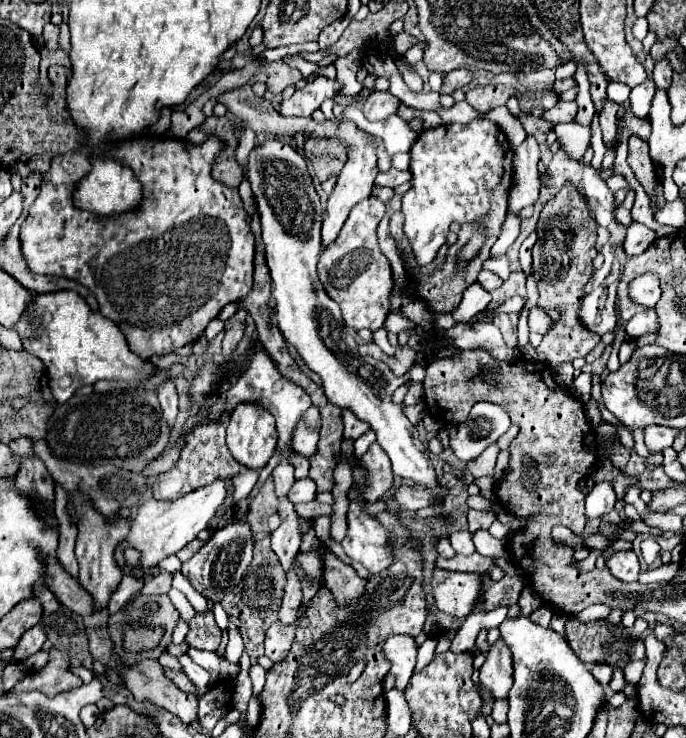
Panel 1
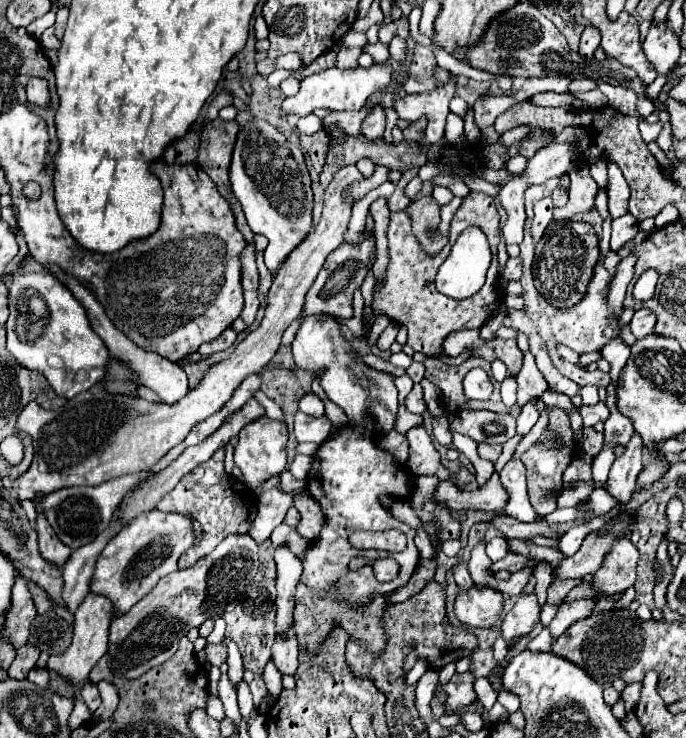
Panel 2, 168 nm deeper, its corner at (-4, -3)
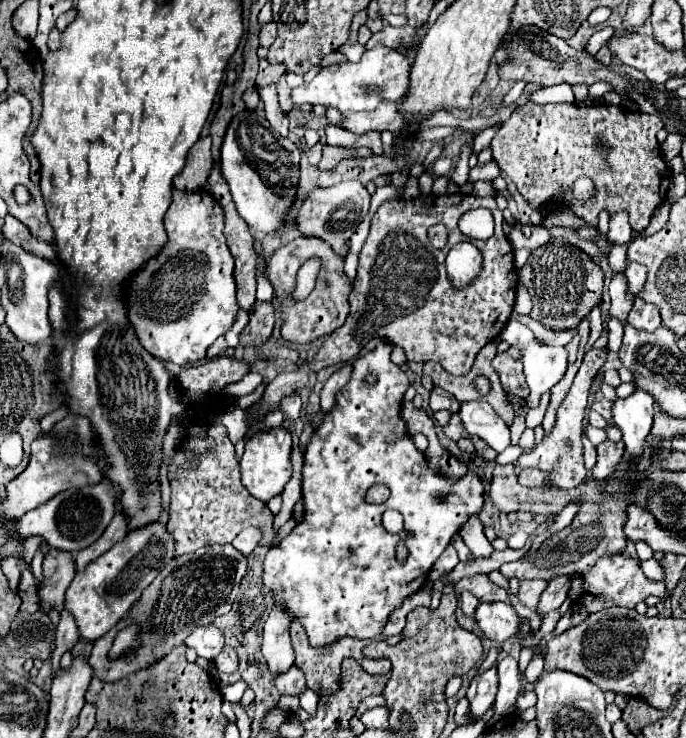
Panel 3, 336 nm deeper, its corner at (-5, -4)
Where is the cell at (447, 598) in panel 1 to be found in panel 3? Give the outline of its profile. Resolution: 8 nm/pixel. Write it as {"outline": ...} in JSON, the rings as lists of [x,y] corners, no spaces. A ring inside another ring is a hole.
{"outline":[[[480,603],[476,621],[482,633],[492,641],[506,641],[520,631],[520,617],[510,603]]]}

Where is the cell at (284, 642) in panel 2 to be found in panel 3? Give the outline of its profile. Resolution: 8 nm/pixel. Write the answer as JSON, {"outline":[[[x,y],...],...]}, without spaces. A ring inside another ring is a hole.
{"outline":[[[290,667],[284,675],[276,677],[276,689],[280,695],[296,695],[300,697],[306,691],[304,673],[298,667]]]}

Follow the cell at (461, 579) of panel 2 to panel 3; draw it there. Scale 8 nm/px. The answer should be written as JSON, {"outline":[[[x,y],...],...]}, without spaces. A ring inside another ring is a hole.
{"outline":[[[464,593],[462,595],[462,613],[466,615],[466,617],[474,617],[474,613],[476,613],[476,607],[480,605],[480,601],[476,599],[476,597],[472,597],[472,595],[468,595],[468,593]]]}

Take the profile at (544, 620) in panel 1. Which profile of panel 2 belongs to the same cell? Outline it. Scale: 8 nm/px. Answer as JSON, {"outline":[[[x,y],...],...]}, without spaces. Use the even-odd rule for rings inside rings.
{"outline":[[[543,628],[543,632],[539,636],[535,636],[531,642],[529,642],[529,650],[533,652],[549,652],[551,650],[551,644],[553,644],[553,638],[549,634],[549,628]]]}

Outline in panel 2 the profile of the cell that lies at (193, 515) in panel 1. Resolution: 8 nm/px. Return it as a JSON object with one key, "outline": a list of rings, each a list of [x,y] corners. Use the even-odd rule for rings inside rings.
{"outline":[[[149,510],[133,518],[111,542],[105,546],[95,566],[91,590],[105,594],[119,614],[127,612],[135,602],[149,594],[155,584],[177,570],[177,560],[193,544],[193,518],[177,512]]]}

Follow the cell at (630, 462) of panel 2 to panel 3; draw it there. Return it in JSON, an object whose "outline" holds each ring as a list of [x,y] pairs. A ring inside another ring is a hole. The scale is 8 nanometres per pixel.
{"outline":[[[636,389],[634,395],[618,399],[612,405],[612,417],[624,435],[622,441],[626,445],[626,459],[632,459],[636,463],[642,457],[644,439],[652,429],[654,413],[654,397],[644,389]]]}

